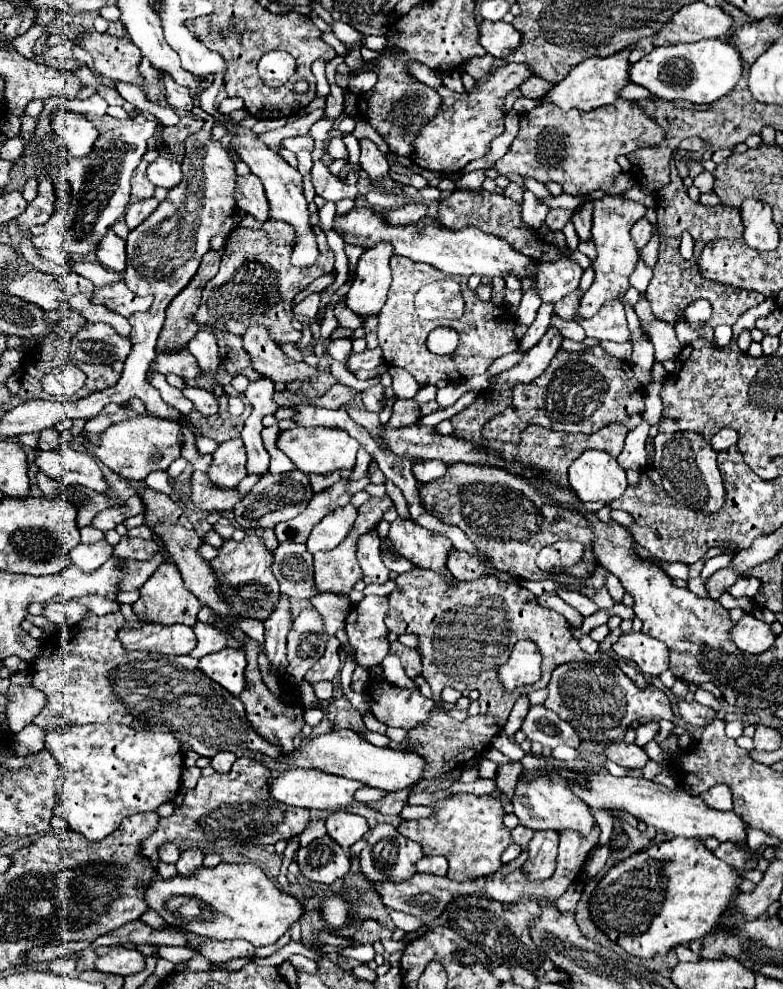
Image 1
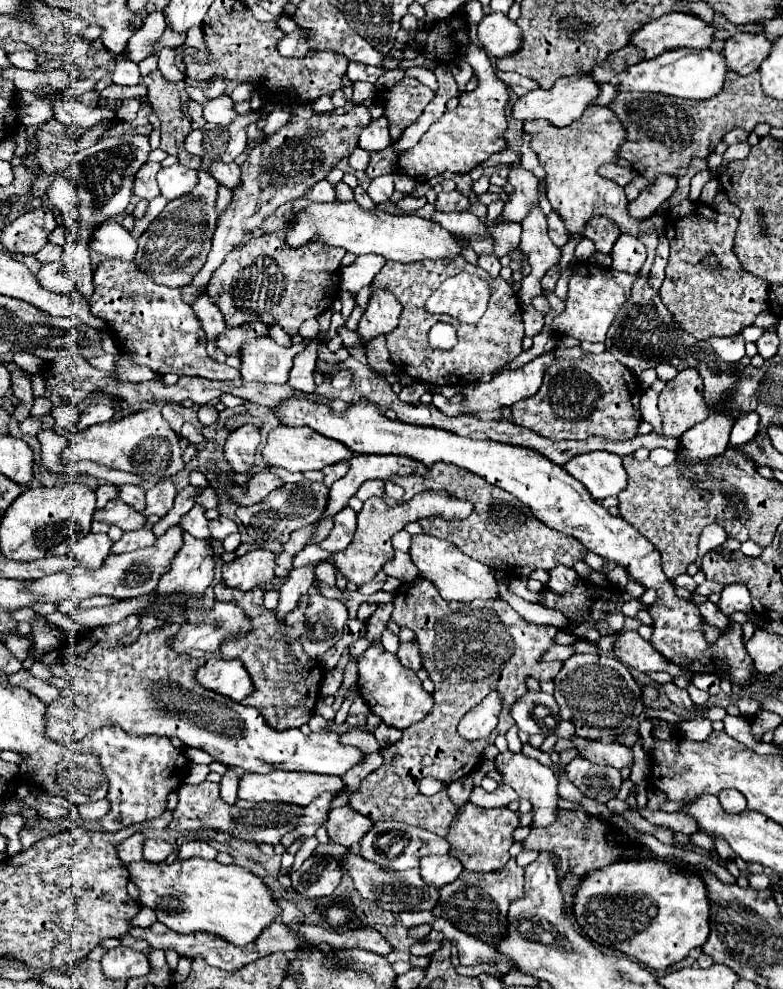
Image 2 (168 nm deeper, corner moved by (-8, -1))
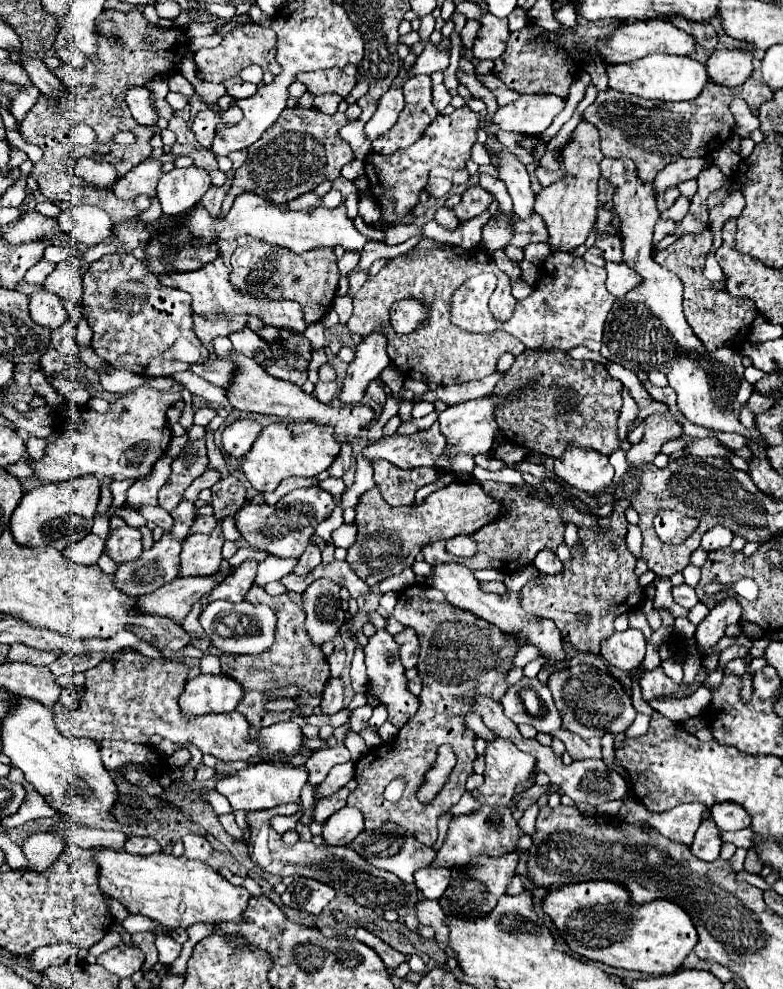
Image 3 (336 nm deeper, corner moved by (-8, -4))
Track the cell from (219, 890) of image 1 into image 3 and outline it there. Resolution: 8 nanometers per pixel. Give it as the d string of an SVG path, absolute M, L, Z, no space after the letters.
M103 848L95 860L99 864L99 886L103 894L117 898L131 914L143 914L171 930L189 928L197 922L217 926L223 922L241 922L251 898L243 886L231 884L205 862L173 856L171 852L135 856L123 850Z

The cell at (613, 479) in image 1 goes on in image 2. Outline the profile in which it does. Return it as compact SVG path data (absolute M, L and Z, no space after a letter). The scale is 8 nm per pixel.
M607 451L575 455L563 465L563 469L581 481L597 501L603 501L609 495L619 495L623 487L627 487L621 457Z

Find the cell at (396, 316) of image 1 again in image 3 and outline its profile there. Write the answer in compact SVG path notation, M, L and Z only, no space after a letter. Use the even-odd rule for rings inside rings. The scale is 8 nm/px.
M443 246L437 248L429 254L415 254L411 258L397 256L393 258L377 276L373 276L369 282L361 286L361 290L355 294L353 300L353 316L347 322L349 332L357 334L369 334L377 326L383 326L387 338L389 338L389 358L393 366L405 376L413 380L423 380L429 386L447 386L447 384L463 384L469 380L481 380L489 374L495 372L497 360L505 354L521 354L525 350L523 342L517 340L515 336L495 330L495 332L483 332L483 334L471 334L465 330L459 330L455 324L449 320L449 298L461 282L477 275L485 270L493 272L499 278L499 286L493 292L491 298L491 314L499 320L505 322L517 300L511 296L511 282L505 272L501 272L479 246L471 250L463 250L459 246ZM399 300L419 300L427 308L427 318L421 322L421 326L411 332L411 334L397 334L393 326L389 324L389 310L393 302Z

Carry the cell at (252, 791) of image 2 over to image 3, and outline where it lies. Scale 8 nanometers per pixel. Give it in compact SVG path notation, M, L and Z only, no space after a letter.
M259 762L259 764L251 764L243 770L233 772L231 776L225 776L223 780L219 780L217 784L217 792L221 792L231 808L243 810L243 812L255 812L255 810L267 810L267 808L275 808L279 804L297 804L301 800L301 790L303 786L309 784L309 772L301 766L301 768L293 768L289 764L273 764L273 762Z

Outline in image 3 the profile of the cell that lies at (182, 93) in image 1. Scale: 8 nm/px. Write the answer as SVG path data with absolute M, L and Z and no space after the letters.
M237 106L229 108L227 112L215 112L215 110L203 110L195 116L193 120L193 134L197 136L197 142L205 148L211 146L211 140L215 136L215 128L219 124L227 124L231 120L241 120L243 118L243 110L239 110Z

